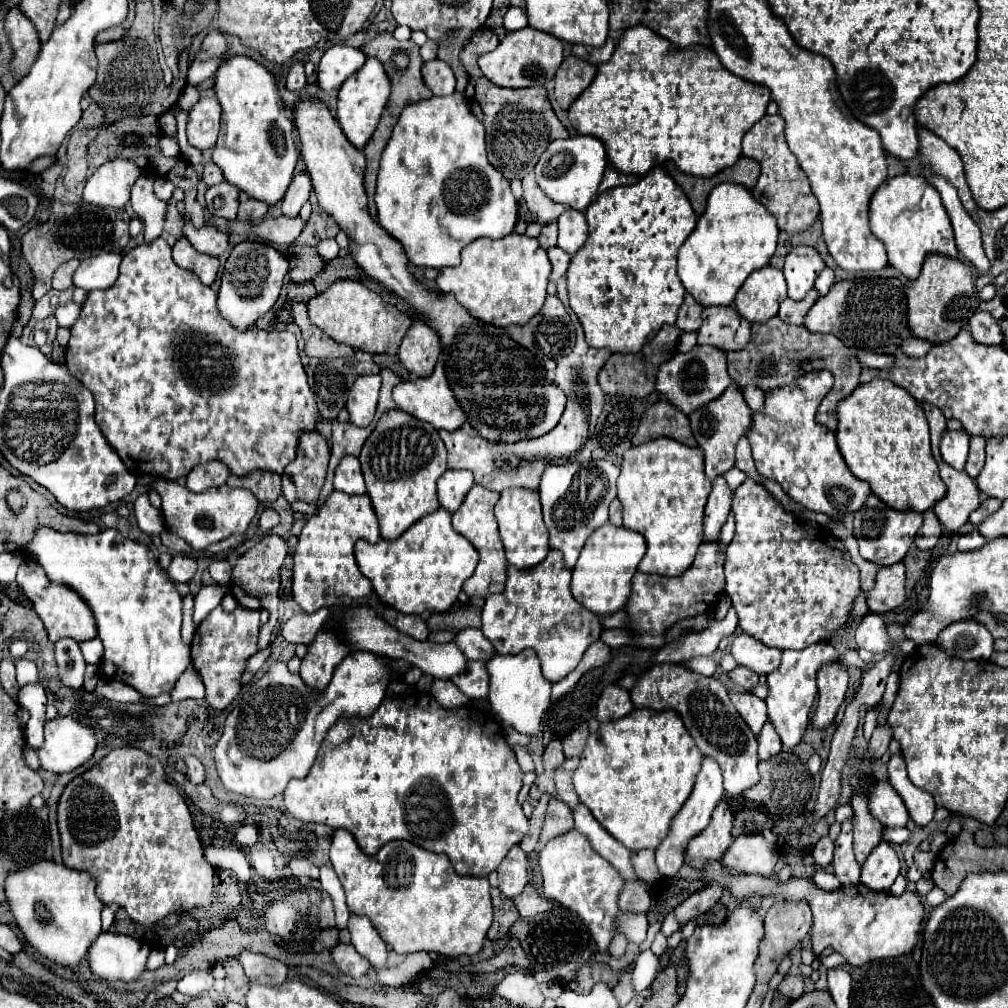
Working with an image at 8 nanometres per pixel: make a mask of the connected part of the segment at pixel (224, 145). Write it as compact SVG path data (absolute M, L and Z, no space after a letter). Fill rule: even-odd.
M233 56L223 60L215 74L215 94L221 102L222 114L213 162L221 168L225 180L249 198L275 206L293 182L299 150L293 138L293 122L285 114L285 104L273 76L247 56Z

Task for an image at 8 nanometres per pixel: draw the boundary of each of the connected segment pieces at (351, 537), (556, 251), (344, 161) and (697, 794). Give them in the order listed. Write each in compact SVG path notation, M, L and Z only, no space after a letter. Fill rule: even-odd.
M335 490L325 506L315 516L307 518L293 554L293 600L305 612L315 612L323 606L353 606L367 602L371 596L371 582L361 574L353 558L357 540L373 540L373 544L379 540L377 516L371 500L367 494L349 496Z
M557 246L549 248L547 254L549 254L549 260L551 260L551 264L553 264L553 272L551 272L549 280L551 280L551 282L557 282L561 276L565 276L571 256L567 256L567 254L565 254L561 248L557 248Z
M301 96L295 102L293 122L299 132L301 158L311 174L319 206L327 210L349 236L355 262L373 280L405 298L419 314L427 316L431 328L439 332L443 344L441 362L447 368L451 388L469 416L469 424L489 442L517 442L551 432L565 410L565 394L547 380L543 364L529 350L513 342L503 328L477 320L459 306L455 296L433 294L413 278L407 270L407 256L399 242L385 234L367 212L367 194L363 186L365 154L347 140L327 104L321 98Z
M703 758L703 766L701 766L701 772L697 776L697 782L695 782L695 788L691 792L691 796L687 798L687 802L683 804L683 808L679 810L679 814L671 820L671 828L669 828L669 834L667 838L659 844L657 848L657 866L659 866L659 872L667 878L673 878L679 868L683 866L683 852L689 844L691 838L695 838L699 832L703 832L711 820L711 814L715 810L715 806L719 804L719 800L723 800L723 780L721 780L721 770L717 766L715 760L711 758Z

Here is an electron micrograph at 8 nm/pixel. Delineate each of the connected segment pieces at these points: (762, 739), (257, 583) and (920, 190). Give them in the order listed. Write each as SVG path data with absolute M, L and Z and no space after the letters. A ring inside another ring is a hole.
M771 722L763 724L763 730L759 734L759 760L769 760L771 756L781 752L781 742L779 742L779 734L775 734L775 728L771 726Z
M269 534L267 538L261 538L247 554L243 554L239 558L239 562L233 568L233 576L231 576L231 594L235 596L235 600L251 610L267 610L271 614L271 620L261 626L261 636L259 636L259 650L267 648L271 644L271 634L275 630L277 624L277 608L279 608L279 582L281 582L281 574L279 568L283 564L287 556L287 544L283 538Z
M903 174L893 176L883 182L871 200L871 230L883 240L889 256L889 266L897 268L909 280L915 280L921 274L921 266L927 254L941 254L949 258L957 258L959 250L955 246L951 222L947 218L947 210L939 198L939 192L927 178L919 174Z

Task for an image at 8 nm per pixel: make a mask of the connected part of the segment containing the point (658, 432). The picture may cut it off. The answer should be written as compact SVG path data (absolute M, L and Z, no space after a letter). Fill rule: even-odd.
M665 400L649 406L643 412L639 428L637 428L635 436L631 438L631 442L643 444L643 442L649 442L649 440L661 438L661 436L673 438L685 446L697 446L691 430L689 430L689 418Z

